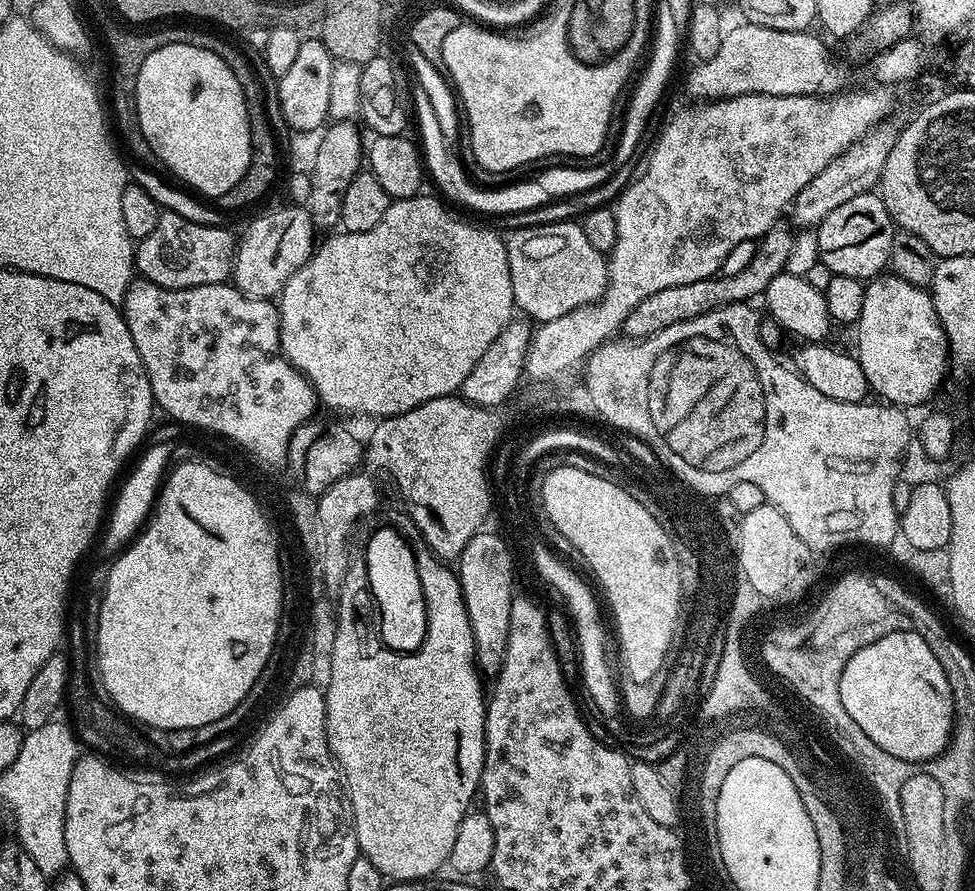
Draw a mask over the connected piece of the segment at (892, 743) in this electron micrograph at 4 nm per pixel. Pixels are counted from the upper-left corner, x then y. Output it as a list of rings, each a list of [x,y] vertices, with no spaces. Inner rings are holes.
[[[915,630],[886,634],[865,648],[858,649],[842,670],[841,700],[845,712],[857,723],[873,744],[885,756],[922,760],[939,755],[954,736],[956,703],[950,690],[950,682],[942,666],[923,638]]]

